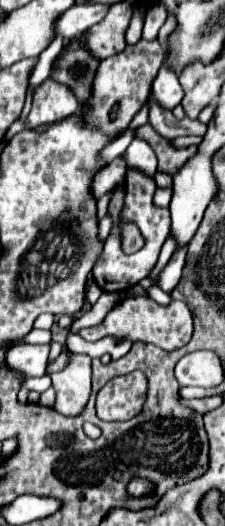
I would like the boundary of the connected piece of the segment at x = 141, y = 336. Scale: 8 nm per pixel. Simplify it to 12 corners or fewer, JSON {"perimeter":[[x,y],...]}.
{"perimeter":[[125,297],[99,325],[79,331],[181,349],[193,333],[191,311],[173,299]]}

